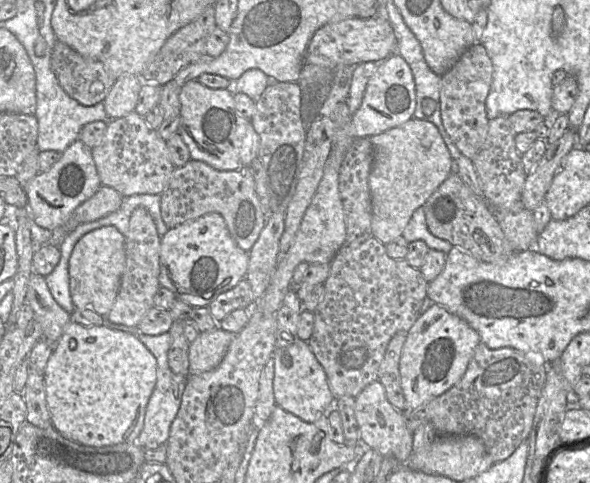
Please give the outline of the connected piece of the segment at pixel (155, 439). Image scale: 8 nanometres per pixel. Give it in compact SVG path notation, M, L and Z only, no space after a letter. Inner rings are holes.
M141 332L135 333L146 348L153 354L157 361L157 380L155 388L148 401L144 426L136 439L136 444L143 449L156 449L165 445L169 438L170 427L180 408L182 395L186 387L187 378L172 372L168 364L168 350L171 345L171 335L166 332L160 335L145 335Z

